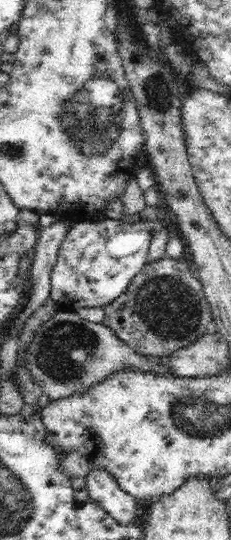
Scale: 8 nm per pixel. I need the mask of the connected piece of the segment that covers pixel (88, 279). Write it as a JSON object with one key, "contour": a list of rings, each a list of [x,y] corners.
{"contour":[[[104,218],[104,220],[83,220],[77,223],[71,233],[62,241],[57,263],[52,271],[52,288],[50,297],[55,300],[58,309],[66,312],[77,312],[82,307],[99,307],[113,301],[123,293],[132,278],[143,269],[149,261],[147,254],[151,239],[161,231],[167,230],[165,223],[158,220],[141,220],[140,218],[120,220]]]}

